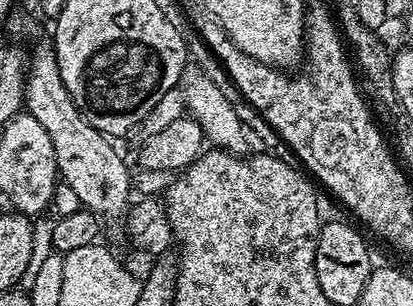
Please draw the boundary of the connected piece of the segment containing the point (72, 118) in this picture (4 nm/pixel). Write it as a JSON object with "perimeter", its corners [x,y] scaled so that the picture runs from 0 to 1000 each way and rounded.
{"perimeter":[[[116,134],[85,141],[80,167],[65,176],[56,346],[75,379],[85,379],[85,392],[94,392],[94,405],[104,405],[114,444],[123,444],[123,471],[133,471],[133,523],[138,526],[138,562],[145,592],[172,601],[172,618],[191,637],[199,676],[237,706],[257,699],[264,712],[288,709],[286,716],[291,716],[317,670],[317,644],[312,647],[312,556],[303,546],[291,497],[264,467],[271,461],[257,441],[242,438],[196,376],[196,359],[182,340],[182,327],[172,327],[172,301],[162,301],[162,275],[153,275],[153,248],[143,235],[138,176]]]}

